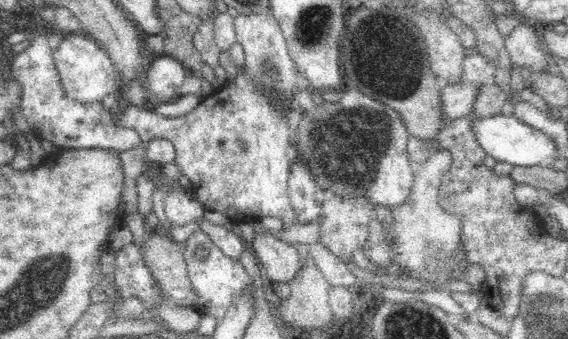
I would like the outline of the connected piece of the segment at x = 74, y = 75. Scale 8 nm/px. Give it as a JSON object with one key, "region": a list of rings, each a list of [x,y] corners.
{"region":[[[69,34],[54,52],[53,61],[59,73],[63,93],[75,103],[101,103],[105,97],[118,90],[118,71],[105,50],[85,34]]]}

